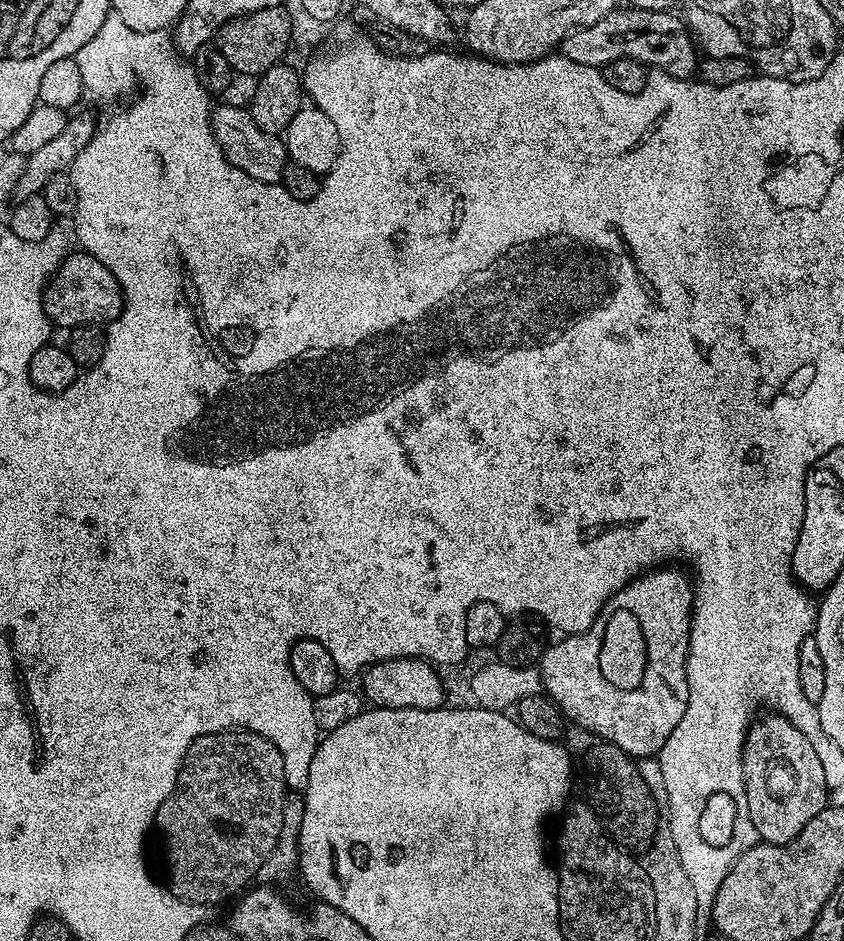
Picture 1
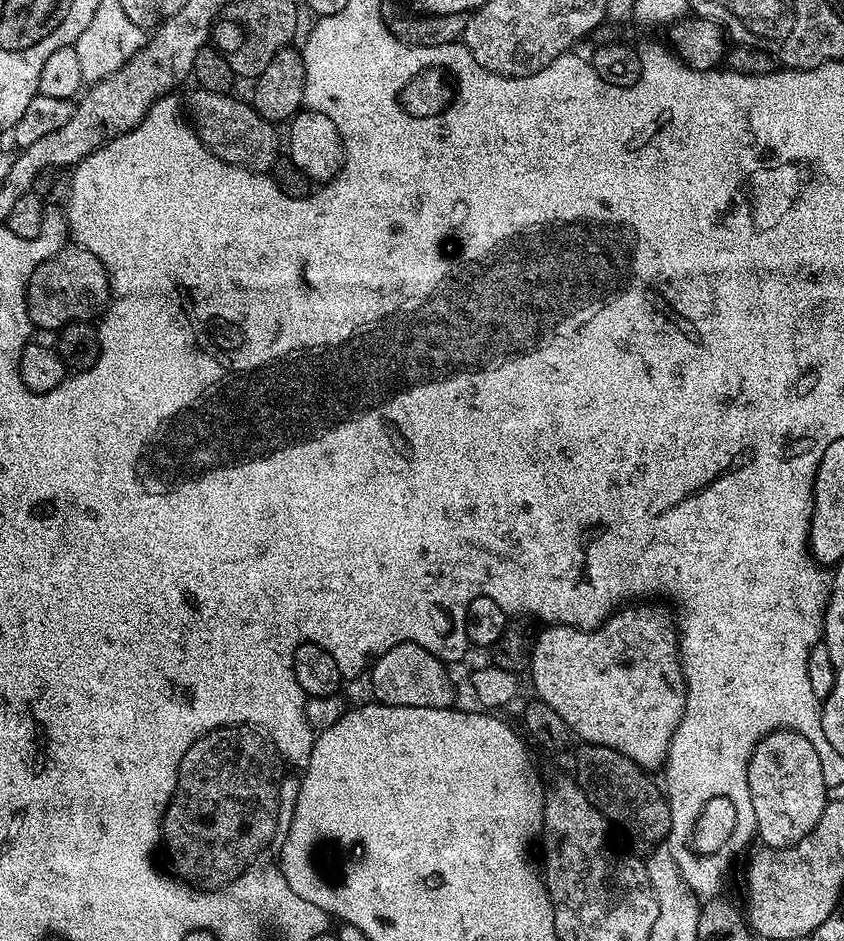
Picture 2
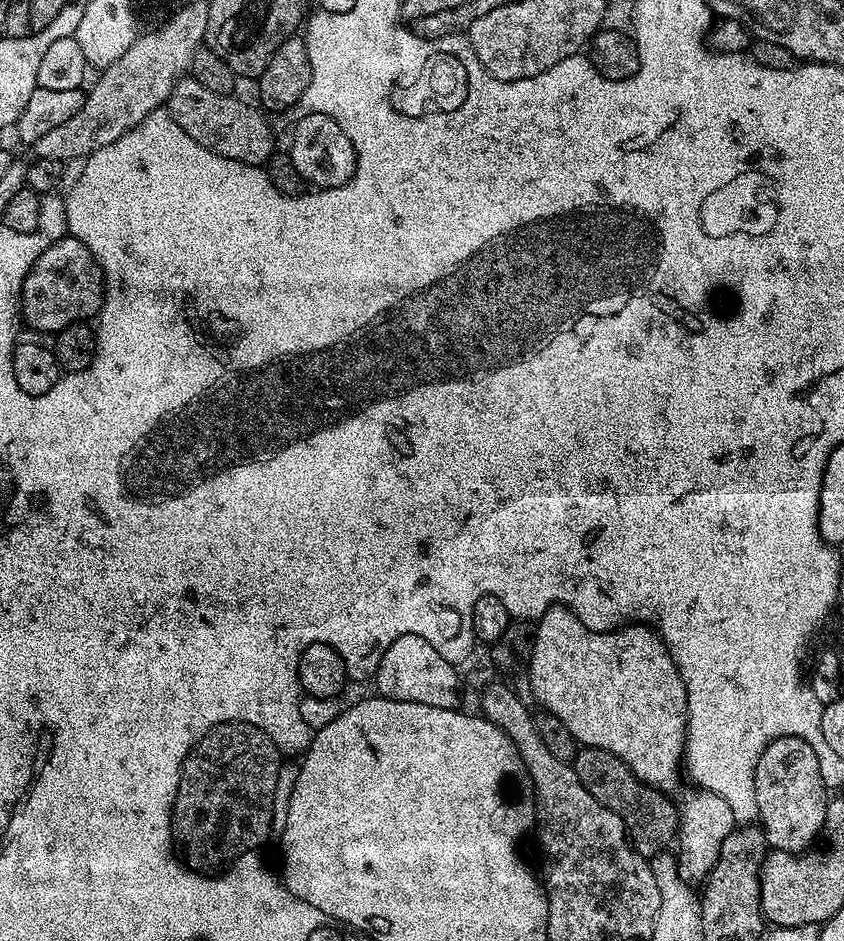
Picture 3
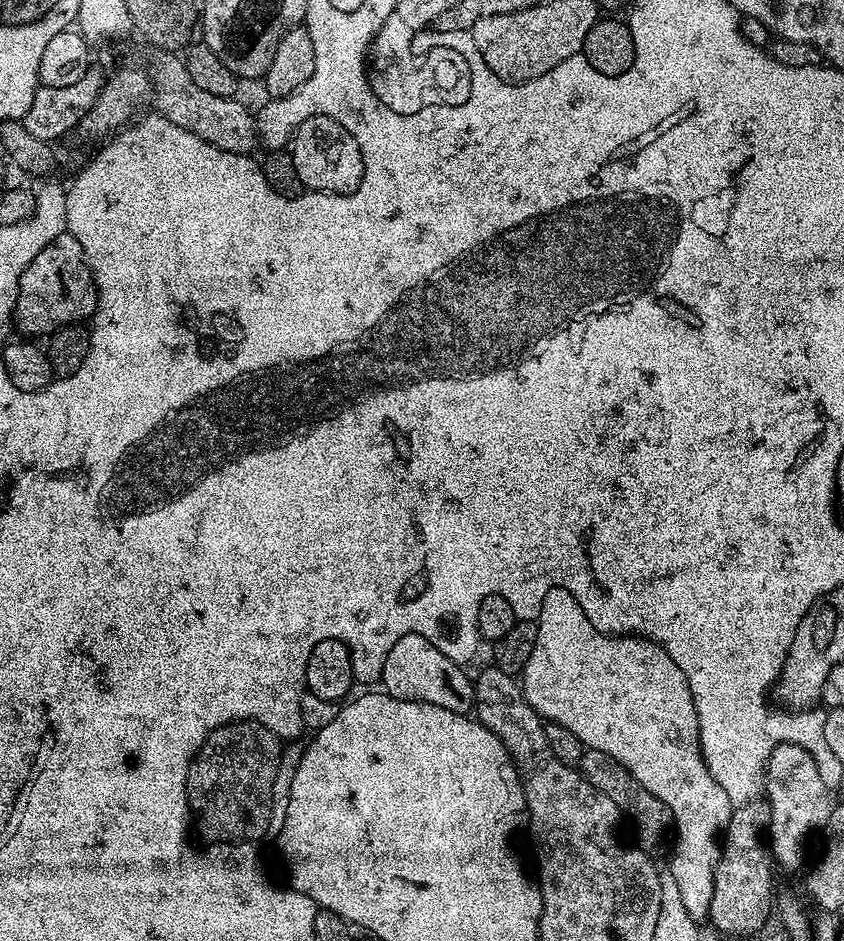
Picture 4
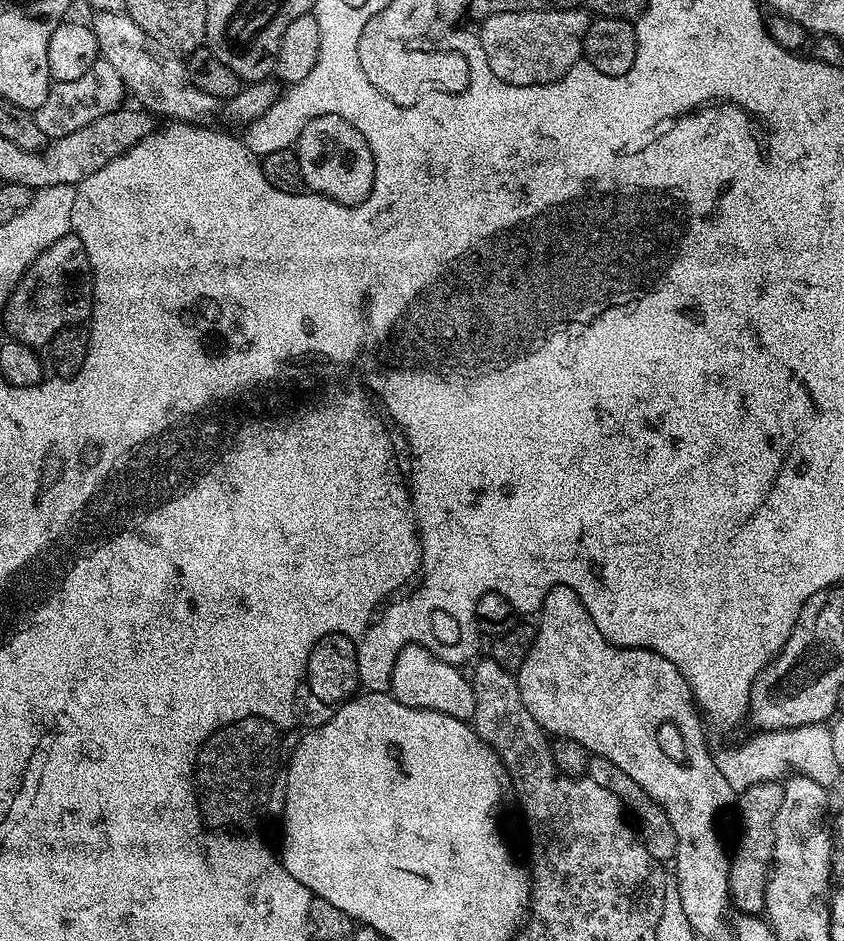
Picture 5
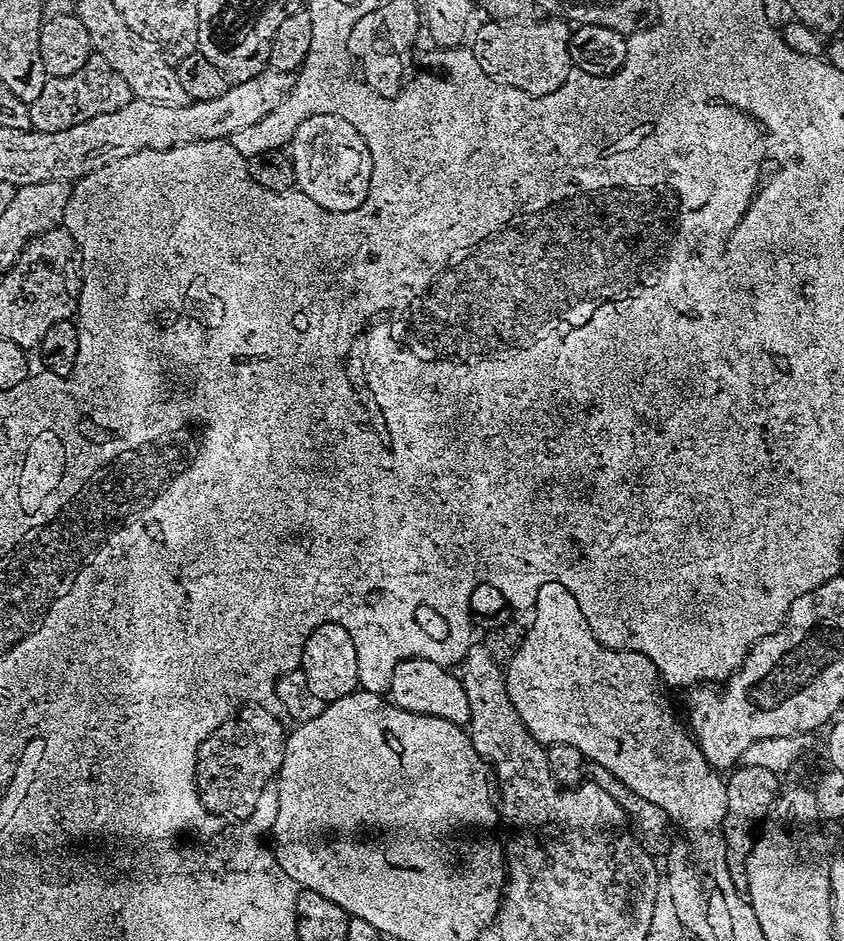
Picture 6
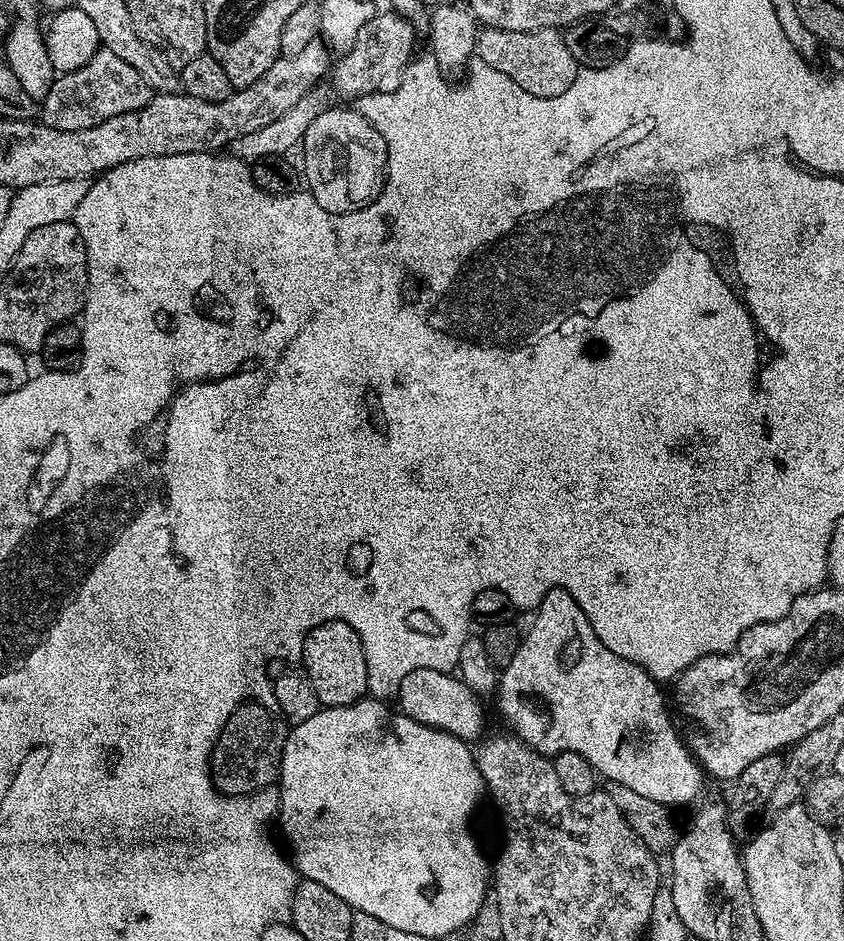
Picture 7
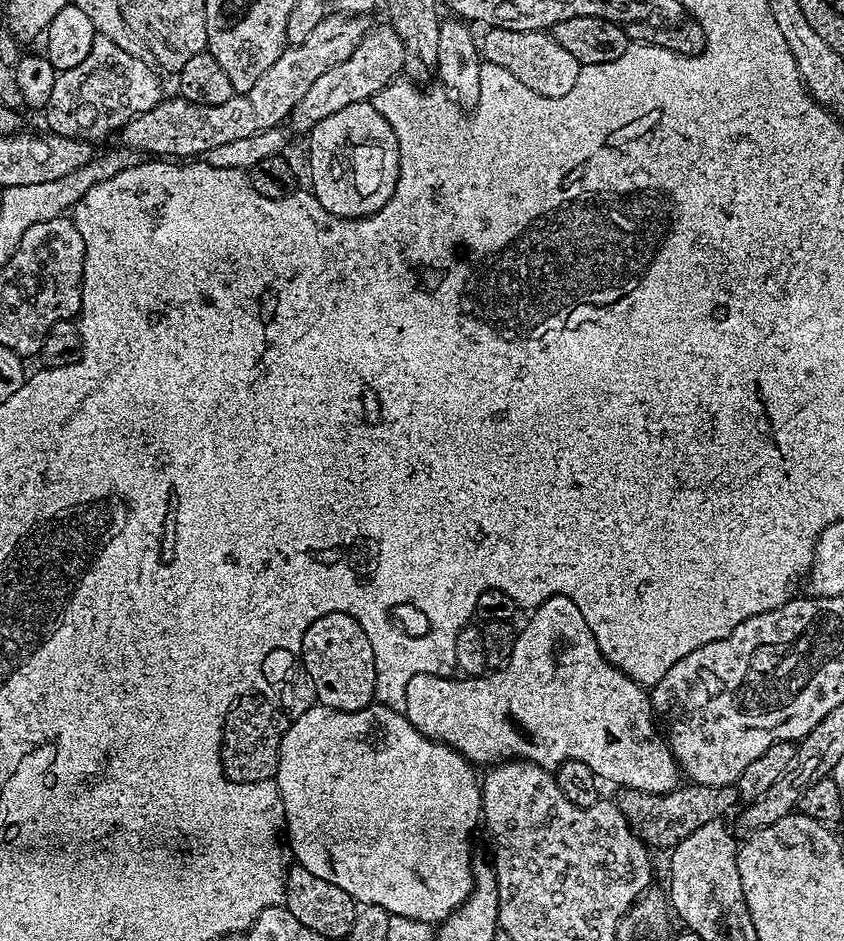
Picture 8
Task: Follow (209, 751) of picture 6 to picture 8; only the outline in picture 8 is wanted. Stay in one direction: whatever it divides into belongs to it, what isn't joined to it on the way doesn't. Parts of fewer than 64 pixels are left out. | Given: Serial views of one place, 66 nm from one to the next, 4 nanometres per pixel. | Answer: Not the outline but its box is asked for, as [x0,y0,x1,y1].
[222,695,286,783]

